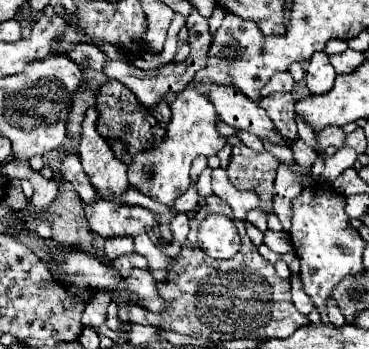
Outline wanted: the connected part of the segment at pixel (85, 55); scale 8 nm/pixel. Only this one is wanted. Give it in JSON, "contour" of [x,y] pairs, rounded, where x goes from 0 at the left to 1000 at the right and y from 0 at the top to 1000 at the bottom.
{"contour":[[[244,120],[206,126],[206,138],[190,143],[190,149],[179,149],[179,160],[190,172],[201,172],[206,183],[238,189],[238,195],[255,195],[255,201],[276,201],[276,178],[287,172],[287,155],[271,149],[266,132],[244,126]]]}

